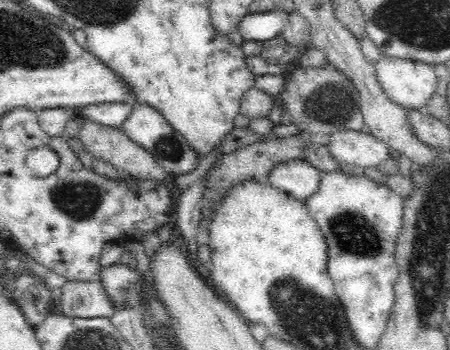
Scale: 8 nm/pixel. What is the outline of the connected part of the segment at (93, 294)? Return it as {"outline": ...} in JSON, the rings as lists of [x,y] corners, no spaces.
{"outline":[[[101,281],[65,282],[59,302],[62,312],[74,318],[109,318],[117,311]]]}

